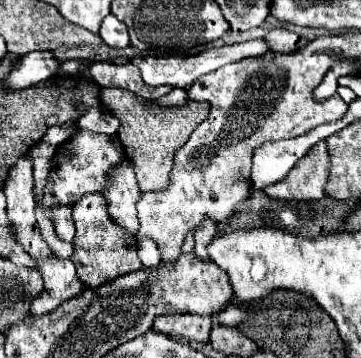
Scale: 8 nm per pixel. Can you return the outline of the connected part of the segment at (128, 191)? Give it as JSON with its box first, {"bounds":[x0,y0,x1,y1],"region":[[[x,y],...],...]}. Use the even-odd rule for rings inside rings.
{"bounds":[102,161,142,235],"region":[[[122,161],[122,165],[118,165],[108,173],[108,183],[102,195],[108,201],[108,215],[112,217],[112,221],[128,229],[132,235],[136,235],[138,231],[136,203],[142,193],[138,189],[134,169],[128,161]]]}

